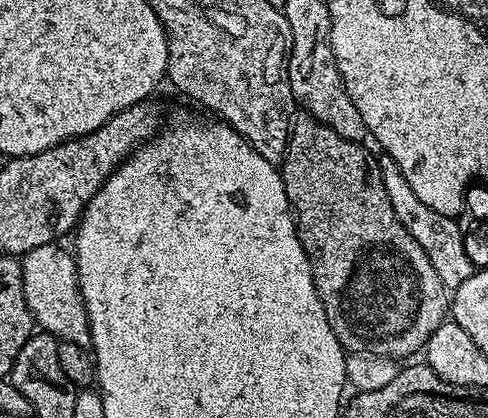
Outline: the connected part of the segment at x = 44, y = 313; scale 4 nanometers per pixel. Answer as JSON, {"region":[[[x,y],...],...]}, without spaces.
{"region":[[[59,243],[38,246],[20,260],[24,272],[22,294],[26,294],[26,306],[39,331],[48,332],[61,342],[74,342],[74,346],[91,349],[90,322],[76,277],[76,257],[69,249],[67,252],[60,247]]]}

